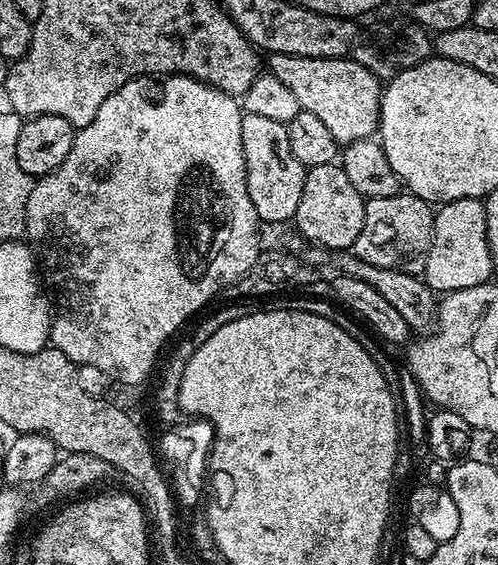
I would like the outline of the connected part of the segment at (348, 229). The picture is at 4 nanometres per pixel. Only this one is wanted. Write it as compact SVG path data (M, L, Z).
M341 164L312 165L307 168L304 195L300 195L300 207L296 207L292 221L298 224L299 231L310 240L311 246L327 251L350 251L360 235L360 227L364 227L365 210L366 201L360 191L352 187Z

